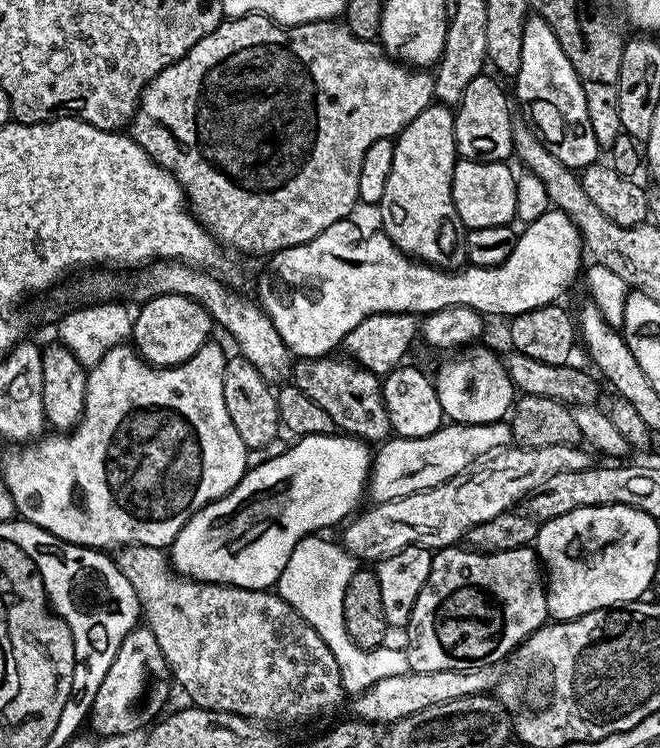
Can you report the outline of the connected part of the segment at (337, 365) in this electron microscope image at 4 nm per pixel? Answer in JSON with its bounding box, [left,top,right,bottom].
[292,355,392,442]

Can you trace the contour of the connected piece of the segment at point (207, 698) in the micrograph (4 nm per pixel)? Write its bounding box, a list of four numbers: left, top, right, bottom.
[114,544,346,726]

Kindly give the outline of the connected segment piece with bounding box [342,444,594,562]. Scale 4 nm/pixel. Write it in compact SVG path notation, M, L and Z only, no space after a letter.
M574 444L497 448L462 470L462 474L436 484L430 490L422 490L418 494L410 494L385 504L372 504L369 512L361 511L347 521L343 529L342 547L357 561L379 562L398 550L409 548L411 544L433 550L459 545L475 524L490 522L490 518L498 518L498 514L515 509L519 505L516 503L523 496L531 497L537 488L550 482L554 474L593 467L591 455L593 453L587 447Z

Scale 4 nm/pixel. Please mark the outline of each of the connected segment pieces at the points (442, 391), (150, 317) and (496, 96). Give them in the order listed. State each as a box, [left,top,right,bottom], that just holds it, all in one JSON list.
[[434,346,514,424],[131,296,214,368],[455,74,514,163]]

